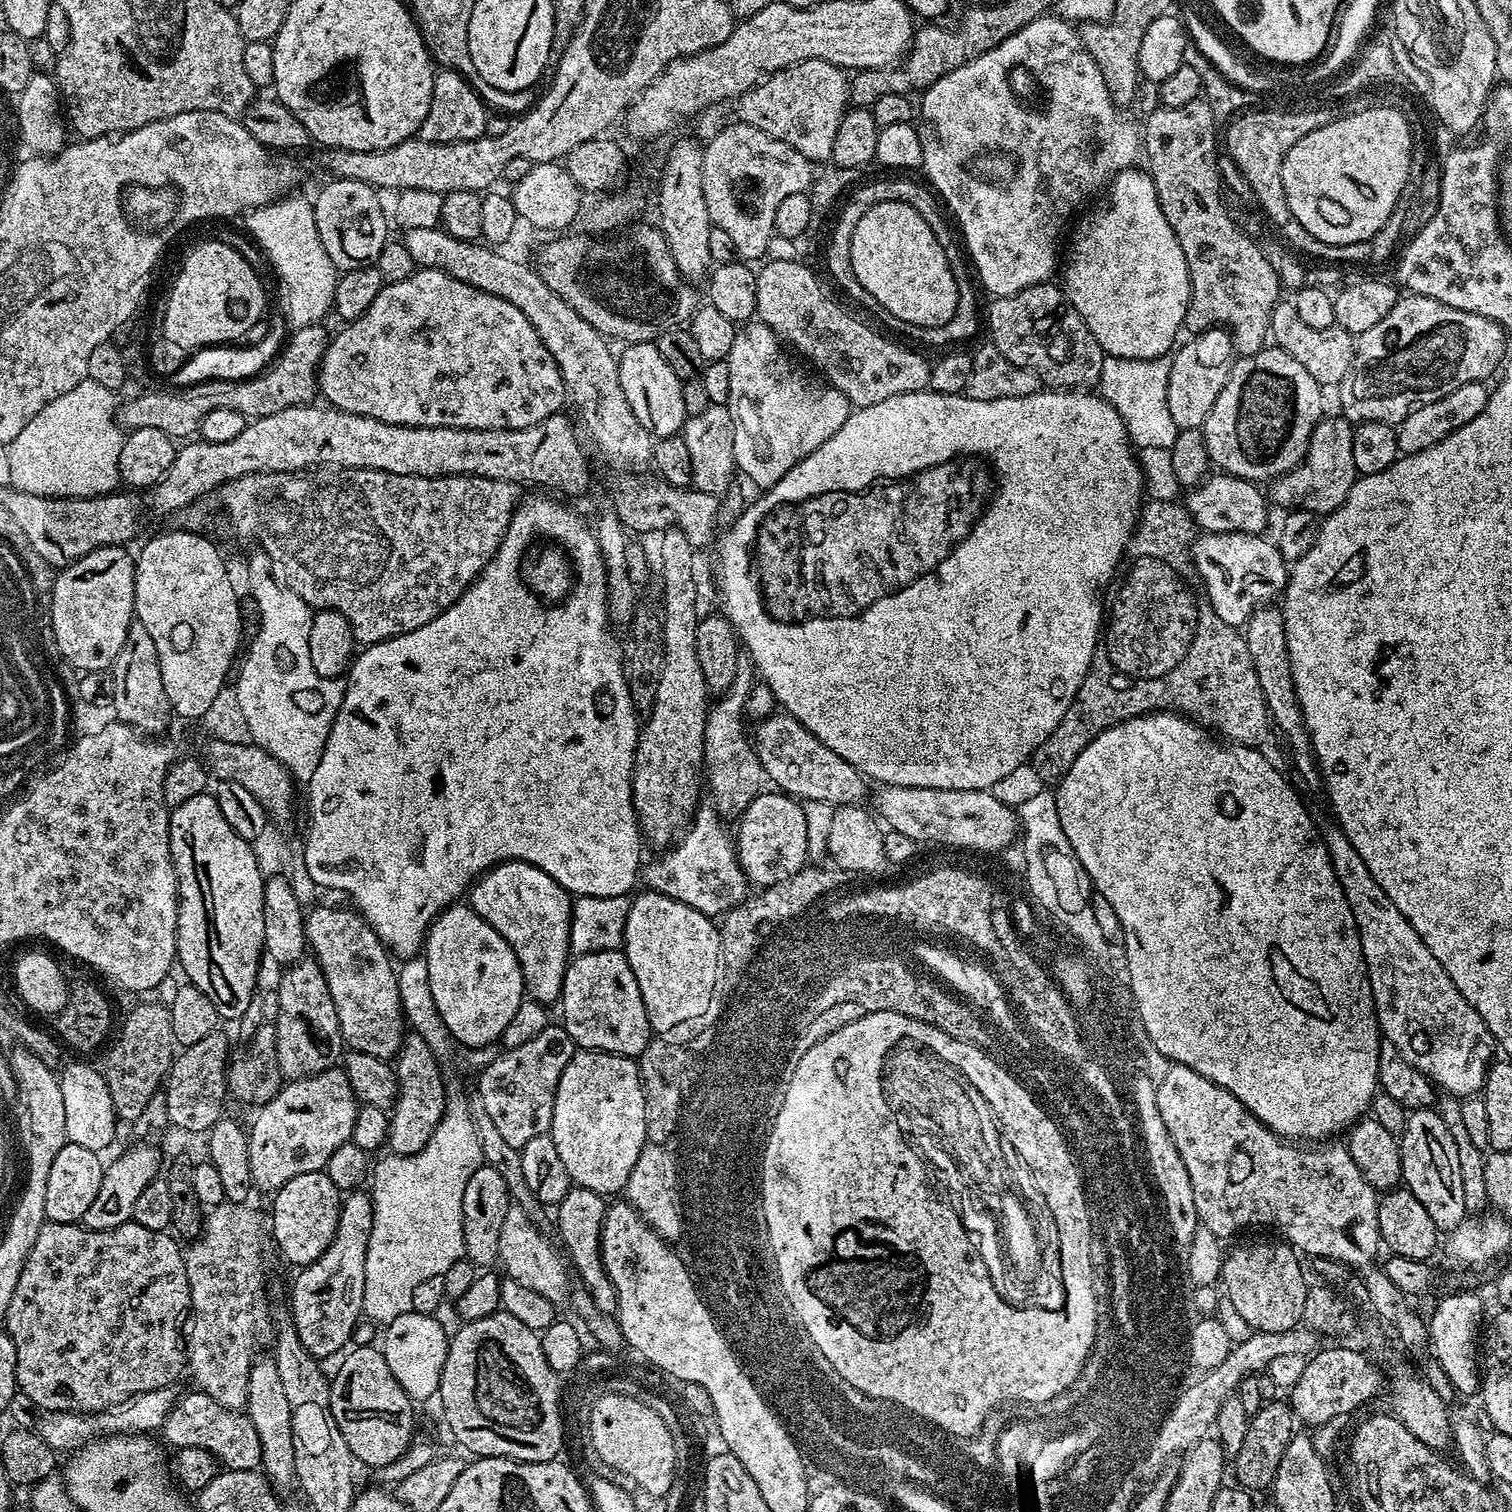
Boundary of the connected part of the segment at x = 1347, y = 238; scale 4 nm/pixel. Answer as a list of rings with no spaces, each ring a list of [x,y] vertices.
[[[1370,106],[1362,114],[1331,120],[1326,126],[1306,134],[1282,166],[1282,186],[1286,202],[1296,221],[1314,238],[1327,244],[1353,244],[1372,237],[1392,219],[1399,196],[1409,187],[1414,141],[1408,120],[1396,108]]]

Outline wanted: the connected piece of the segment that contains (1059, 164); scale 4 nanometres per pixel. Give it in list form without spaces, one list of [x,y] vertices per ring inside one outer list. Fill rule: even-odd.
[[[1045,14],[1037,18],[1034,22],[1030,22],[1022,30],[1018,30],[1010,38],[1006,38],[1006,42],[1002,42],[994,50],[986,50],[986,54],[982,54],[978,58],[974,58],[974,62],[966,62],[966,66],[958,66],[958,70],[954,70],[950,74],[946,74],[942,78],[938,78],[938,82],[934,82],[923,93],[922,99],[918,104],[918,127],[920,137],[922,138],[922,172],[928,175],[927,183],[938,193],[939,199],[946,205],[947,211],[956,215],[956,220],[960,223],[960,228],[964,231],[964,240],[962,236],[962,244],[966,249],[967,255],[970,257],[974,266],[975,275],[980,275],[979,283],[992,291],[993,297],[1012,296],[1016,292],[1026,290],[1035,284],[1043,284],[1053,279],[1052,275],[1058,272],[1058,257],[1062,252],[1062,244],[1060,248],[1060,235],[1064,232],[1064,227],[1068,224],[1068,216],[1072,216],[1076,212],[1076,207],[1083,200],[1091,201],[1101,190],[1107,189],[1112,177],[1117,176],[1119,172],[1125,172],[1128,168],[1133,167],[1137,163],[1136,155],[1139,157],[1142,152],[1142,136],[1136,128],[1123,116],[1121,109],[1112,101],[1110,90],[1106,90],[1106,81],[1102,78],[1102,70],[1098,70],[1098,62],[1086,60],[1086,70],[1090,68],[1092,74],[1088,74],[1090,78],[1084,78],[1084,104],[1080,104],[1080,100],[1076,102],[1076,98],[1070,98],[1070,106],[1058,106],[1058,108],[1048,108],[1048,112],[1044,112],[1044,116],[1032,116],[1032,112],[1020,112],[1020,108],[1016,108],[1016,104],[1012,104],[1012,96],[1008,96],[1008,88],[1004,88],[1004,72],[1007,72],[1008,65],[1012,64],[1012,59],[1016,60],[1018,54],[1012,54],[1012,48],[1056,48],[1056,44],[1060,44],[1060,36],[1056,34],[1064,34],[1064,48],[1078,48],[1080,41],[1079,31],[1069,21],[1060,19],[1055,14]]]

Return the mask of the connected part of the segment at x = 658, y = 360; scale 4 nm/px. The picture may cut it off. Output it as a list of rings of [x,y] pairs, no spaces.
[[[655,343],[628,344],[625,352],[619,353],[620,377],[622,390],[626,390],[626,399],[630,402],[630,410],[634,410],[634,418],[646,426],[646,430],[656,440],[675,436],[684,427],[686,411],[684,412],[685,385],[666,366],[666,358],[658,354]]]

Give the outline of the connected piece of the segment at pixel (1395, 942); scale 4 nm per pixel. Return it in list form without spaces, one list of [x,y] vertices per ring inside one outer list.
[[[1315,806],[1308,809],[1354,914],[1376,1007],[1376,1023],[1380,1025],[1383,1039],[1394,1042],[1398,1054],[1433,1085],[1444,1087],[1447,1095],[1472,1098],[1483,1093],[1488,1065],[1494,1059],[1494,1041],[1486,1022],[1482,1022],[1478,1010],[1462,998],[1450,974],[1442,970],[1442,962],[1438,962],[1426,942],[1418,938],[1402,910],[1398,910],[1386,890],[1374,882],[1366,862],[1362,862],[1362,854],[1354,850],[1340,825],[1325,809],[1324,812]]]

